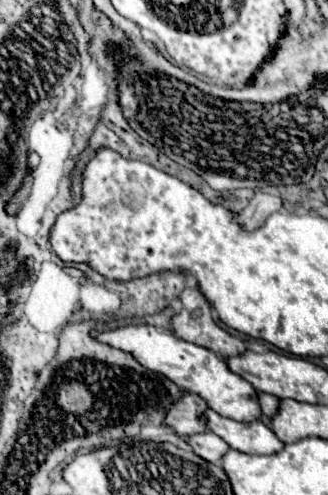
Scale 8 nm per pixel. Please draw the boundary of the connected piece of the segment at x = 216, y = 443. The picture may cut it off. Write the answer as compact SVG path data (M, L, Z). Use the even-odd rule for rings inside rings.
M211 431L189 437L189 445L197 455L201 455L203 459L209 459L211 463L221 463L221 457L231 449L219 435Z

